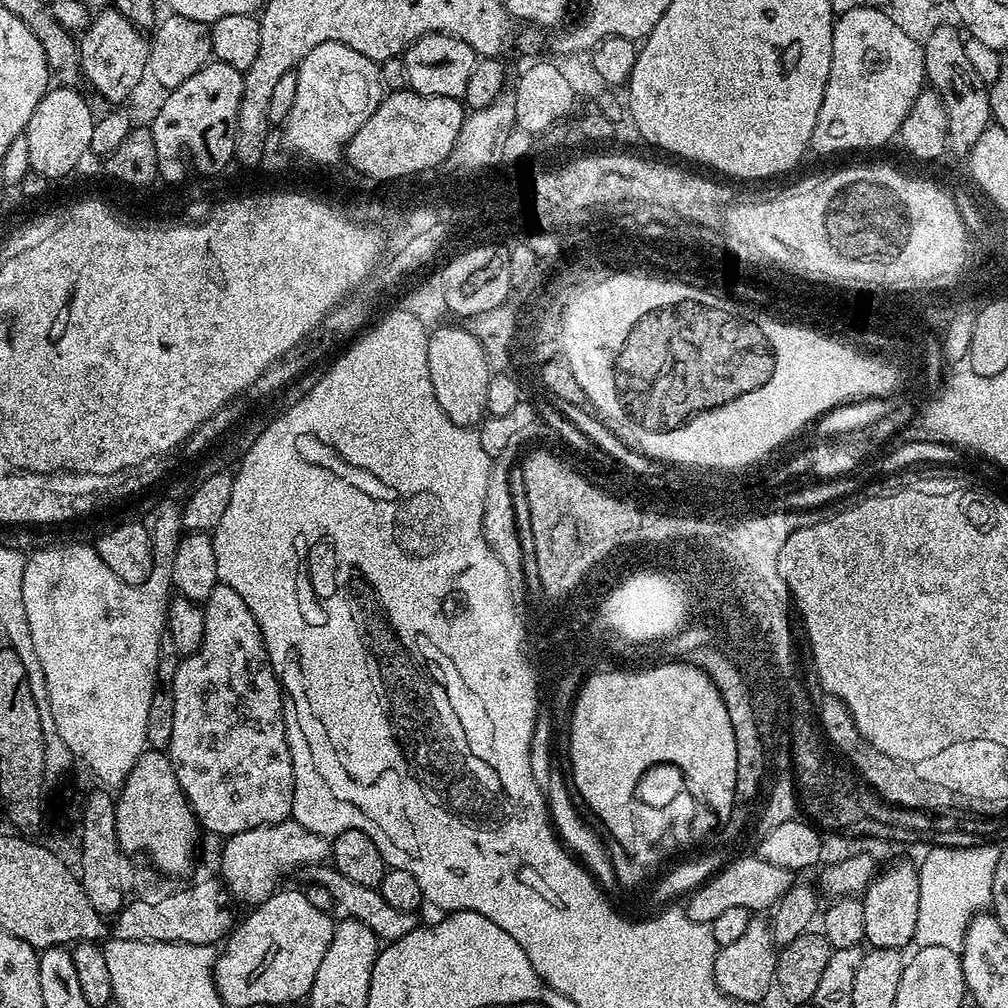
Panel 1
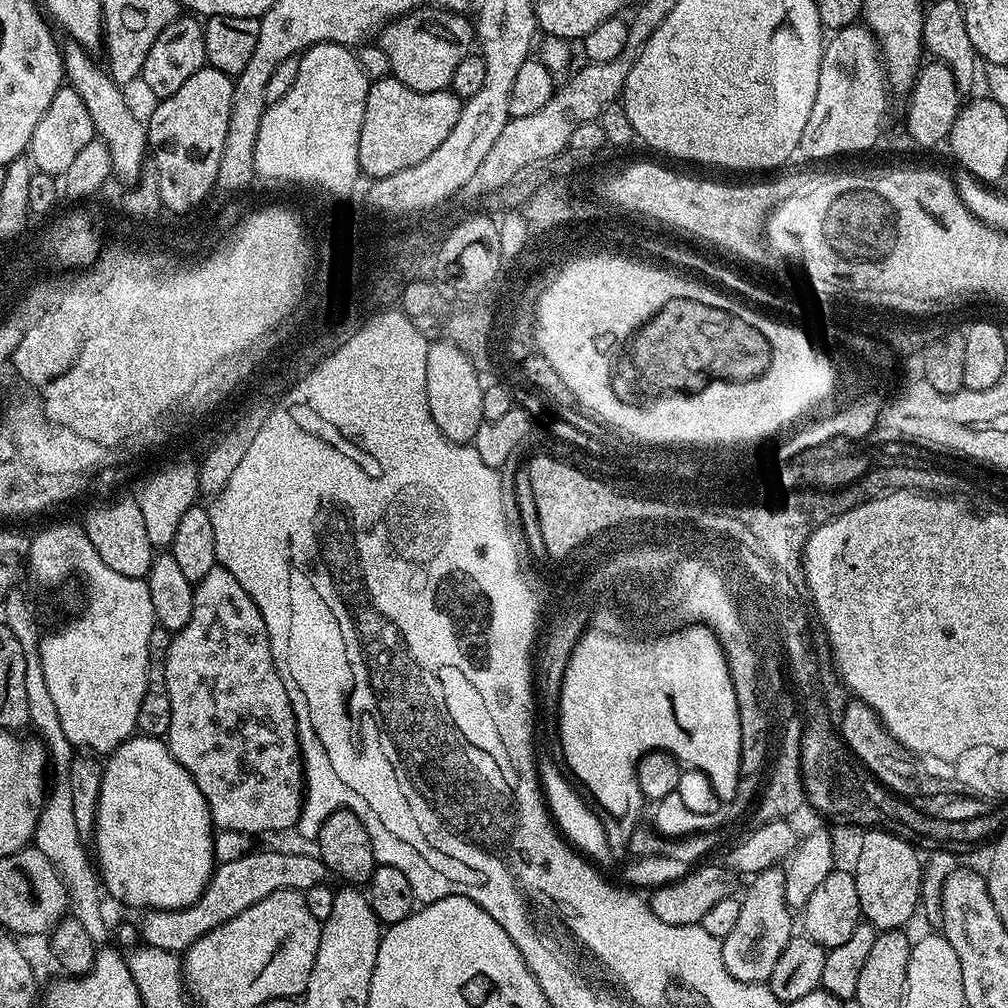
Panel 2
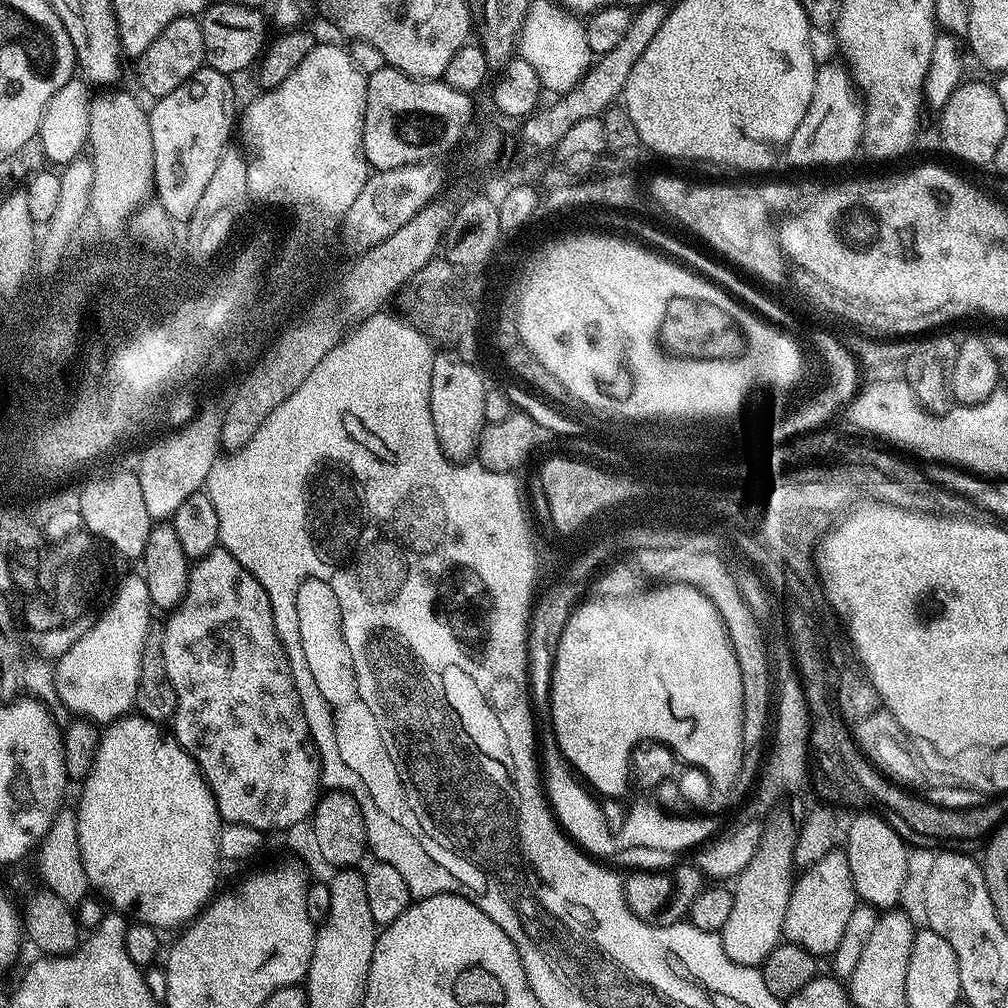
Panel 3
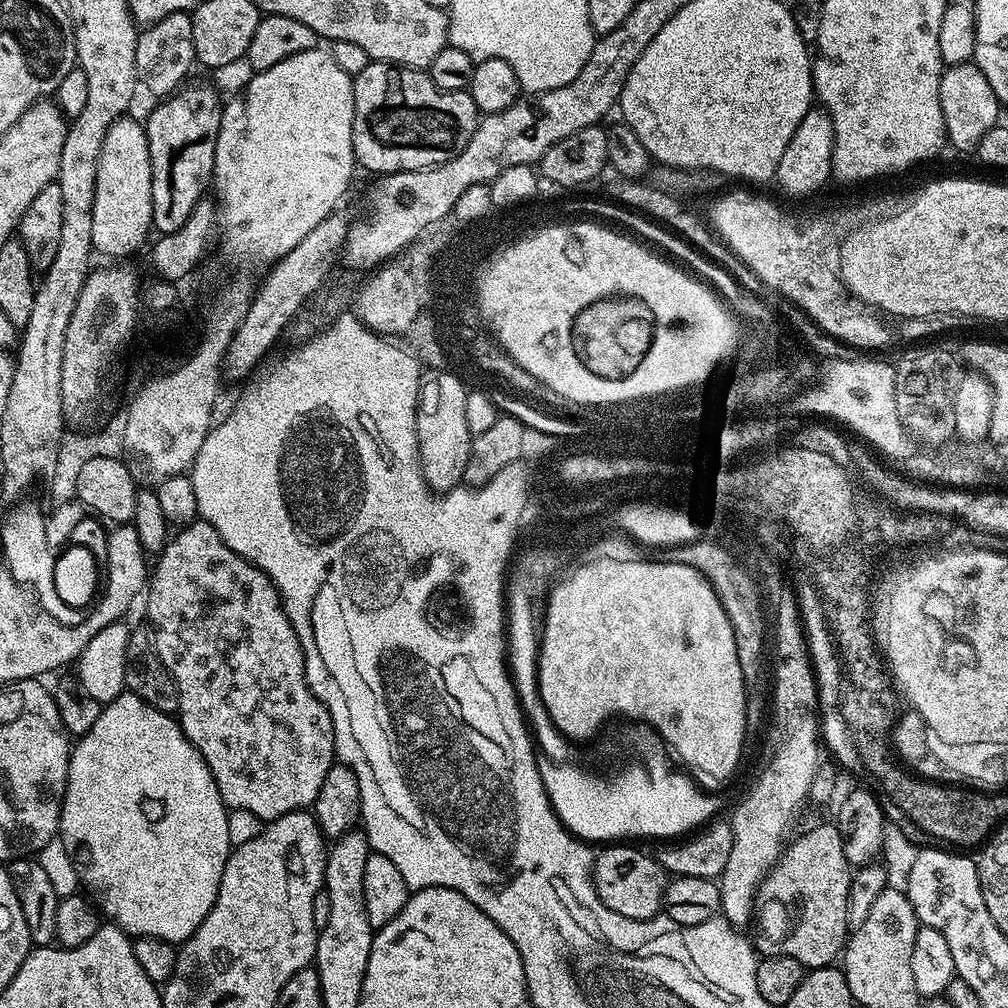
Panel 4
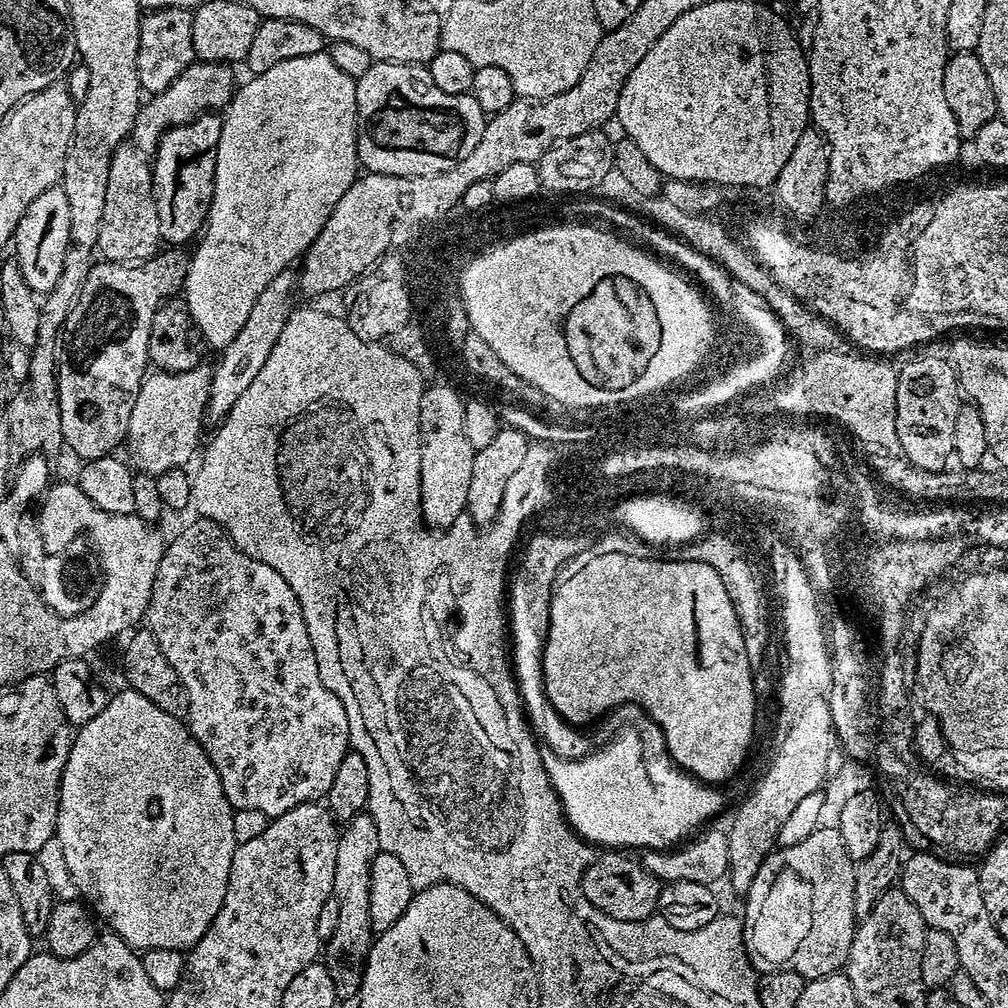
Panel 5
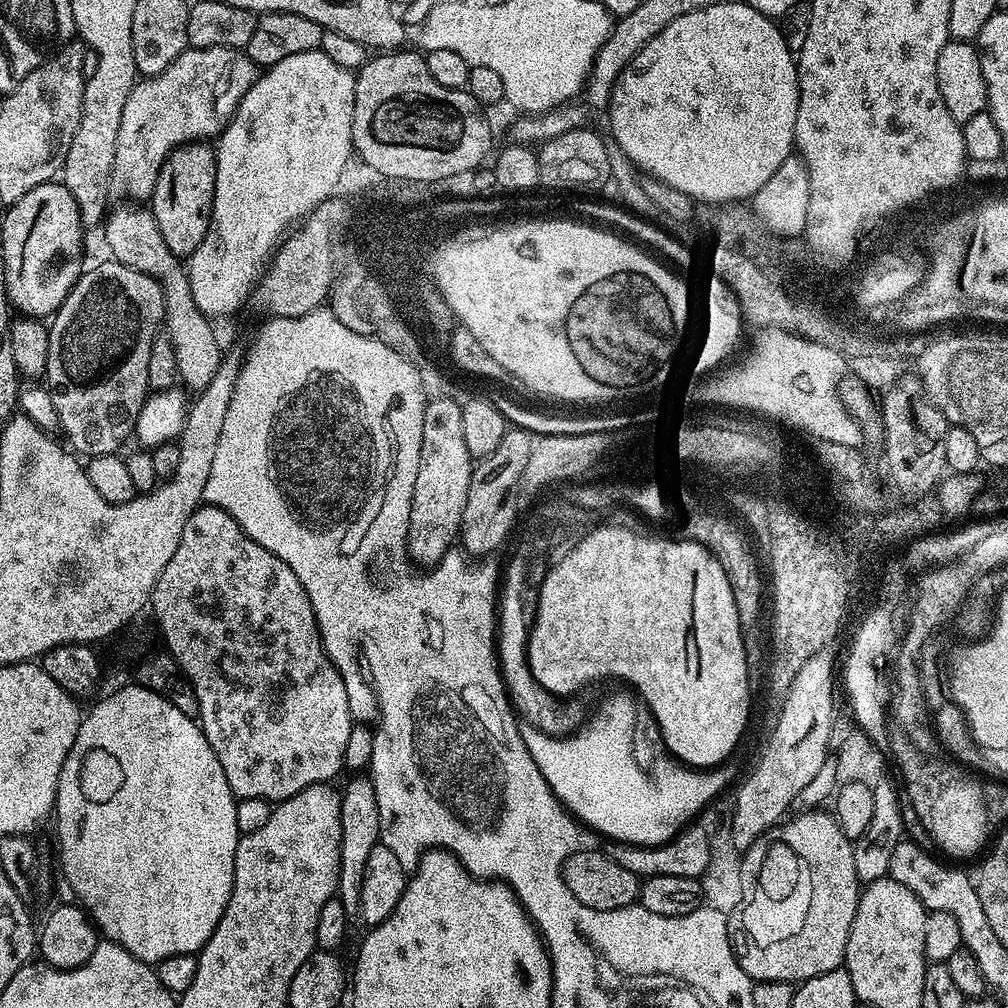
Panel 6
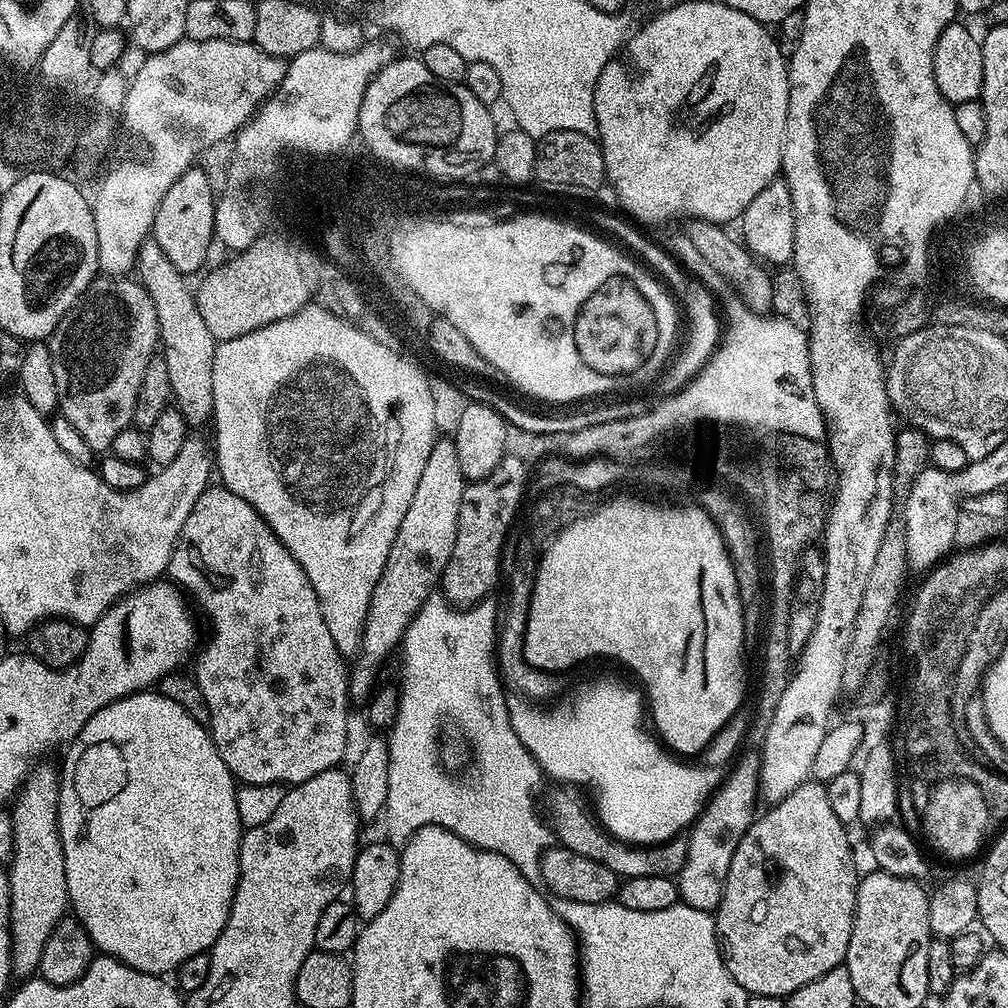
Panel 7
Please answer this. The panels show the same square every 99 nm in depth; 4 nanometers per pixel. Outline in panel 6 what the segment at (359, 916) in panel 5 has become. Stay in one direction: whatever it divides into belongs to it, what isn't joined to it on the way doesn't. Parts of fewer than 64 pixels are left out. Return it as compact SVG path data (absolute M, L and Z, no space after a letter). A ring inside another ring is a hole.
M356 774L352 781L340 792L340 887L338 899L349 914L360 906L362 894L362 874L366 874L366 862L370 850L380 843L380 819L378 818L378 798L371 779L364 774Z

